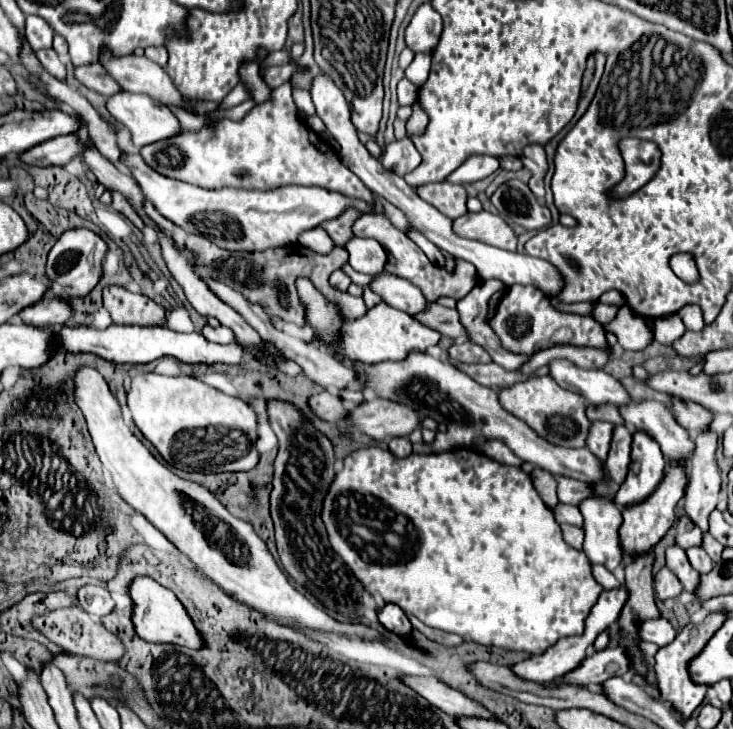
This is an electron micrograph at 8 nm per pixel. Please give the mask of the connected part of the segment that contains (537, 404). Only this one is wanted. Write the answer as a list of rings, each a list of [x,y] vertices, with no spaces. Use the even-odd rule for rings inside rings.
[[[549,376],[529,378],[527,382],[519,382],[511,388],[499,390],[499,402],[507,412],[527,422],[547,442],[555,446],[565,446],[565,448],[585,448],[585,440],[591,424],[585,416],[587,400],[575,392],[563,390]]]

